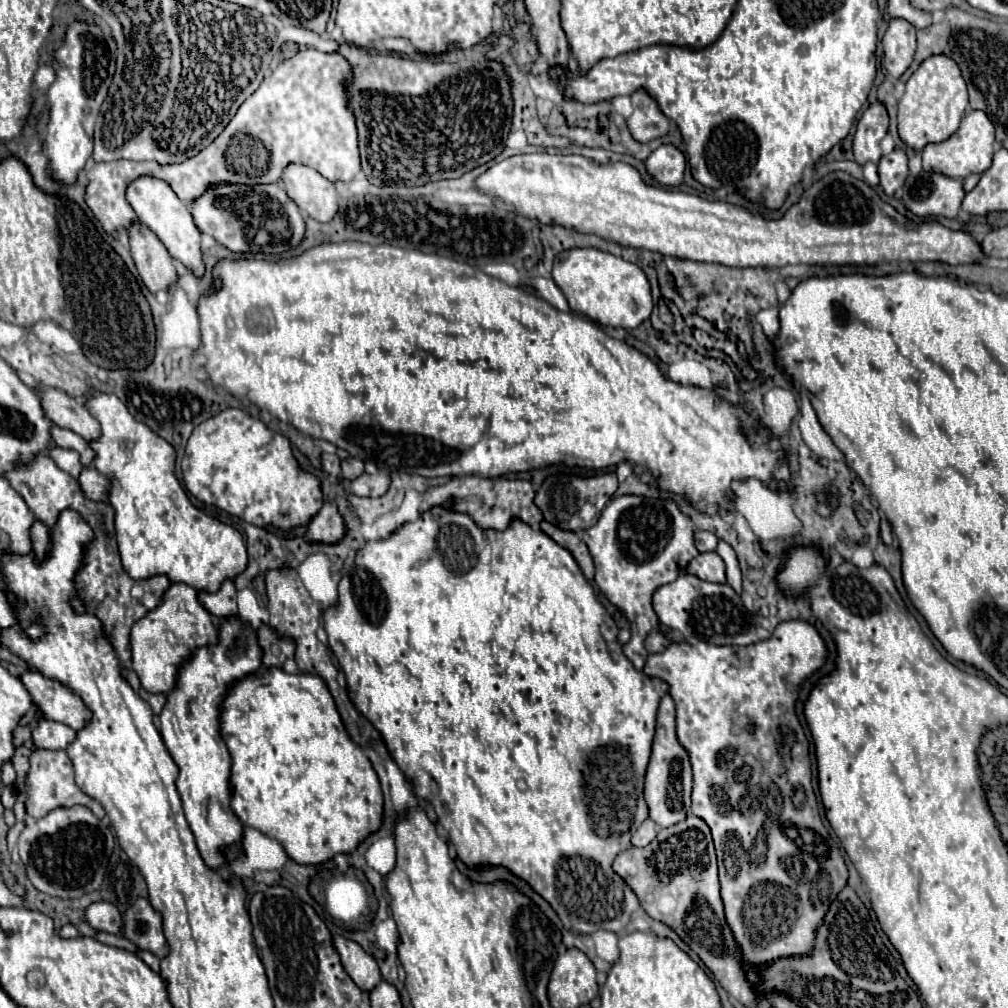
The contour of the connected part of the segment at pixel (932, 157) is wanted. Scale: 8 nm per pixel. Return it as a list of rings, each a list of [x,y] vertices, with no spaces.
[[[969,111],[957,129],[955,135],[951,135],[947,141],[941,141],[937,145],[927,145],[923,149],[923,169],[933,173],[943,173],[953,179],[965,179],[973,173],[983,173],[991,167],[993,161],[993,143],[995,143],[995,127],[989,121],[989,117],[983,111]]]

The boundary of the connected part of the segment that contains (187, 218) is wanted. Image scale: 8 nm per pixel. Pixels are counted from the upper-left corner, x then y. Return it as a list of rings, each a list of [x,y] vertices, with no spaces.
[[[145,175],[135,179],[127,187],[127,201],[135,209],[139,221],[147,225],[159,237],[159,241],[167,247],[169,255],[181,261],[195,277],[201,279],[205,275],[205,263],[201,257],[201,231],[197,229],[189,207],[173,193],[173,189],[165,181]]]

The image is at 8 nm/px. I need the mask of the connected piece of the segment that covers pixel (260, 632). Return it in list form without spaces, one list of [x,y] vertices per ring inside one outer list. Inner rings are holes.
[[[261,625],[257,629],[257,641],[259,641],[259,647],[263,649],[265,669],[271,669],[271,665],[283,667],[283,663],[287,661],[287,655],[295,653],[293,641],[281,639],[269,625]]]

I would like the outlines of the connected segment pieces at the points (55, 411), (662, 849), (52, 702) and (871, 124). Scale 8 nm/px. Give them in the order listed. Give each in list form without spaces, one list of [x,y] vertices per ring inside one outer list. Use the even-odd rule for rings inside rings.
[[[45,389],[37,393],[41,397],[47,417],[55,425],[75,431],[85,441],[99,439],[99,423],[95,421],[95,417],[91,417],[91,411],[87,409],[85,401],[81,401],[79,397],[69,397],[59,389]]]
[[[689,813],[683,821],[661,829],[657,839],[647,847],[623,851],[615,859],[613,869],[637,893],[645,913],[669,925],[699,955],[699,959],[709,967],[713,977],[731,997],[745,1007],[755,1003],[757,991],[745,979],[739,949],[733,941],[729,925],[725,923],[713,837],[701,817]]]
[[[31,671],[25,673],[21,681],[43,711],[45,719],[65,723],[75,731],[83,729],[83,725],[91,721],[91,709],[87,709],[87,705],[83,705],[83,701],[79,701],[79,697],[75,697],[67,685],[59,685],[59,681],[51,681],[41,673]]]
[[[881,103],[869,105],[869,109],[859,119],[853,137],[853,153],[859,165],[865,165],[867,161],[879,163],[881,159],[879,143],[887,135],[887,125],[889,125],[889,117],[885,107]]]

